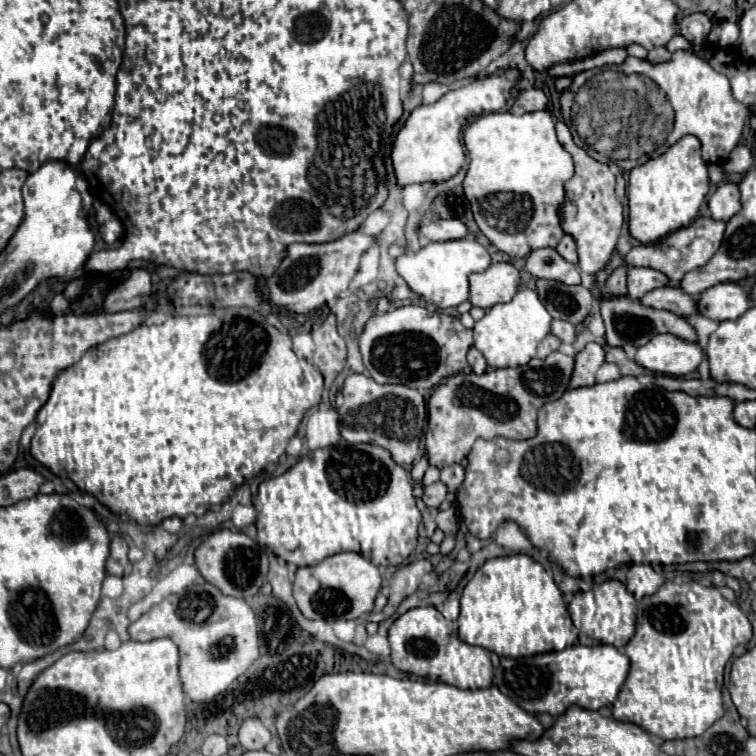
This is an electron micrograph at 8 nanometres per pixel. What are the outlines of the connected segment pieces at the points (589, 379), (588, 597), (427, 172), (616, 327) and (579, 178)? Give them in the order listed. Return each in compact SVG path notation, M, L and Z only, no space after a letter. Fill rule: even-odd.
M588 344L582 352L578 352L574 372L570 378L570 388L592 386L596 370L602 366L602 362L604 362L604 350L600 344Z
M618 580L602 582L588 592L577 592L568 605L568 613L574 626L582 630L580 632L580 644L584 644L584 646L612 644L616 648L622 648L634 636L636 600L626 590L626 586Z
M504 70L500 76L476 78L472 84L452 90L444 94L434 104L422 104L412 110L404 126L394 138L392 144L392 166L396 174L396 184L400 188L410 184L424 184L424 182L446 182L450 180L464 164L464 146L462 146L462 130L472 120L472 116L480 116L484 112L500 110L506 100L510 98L510 90L518 80L516 70Z
M608 298L608 300L600 300L600 312L602 312L602 320L606 326L606 342L608 346L644 346L650 336L656 334L672 334L672 336L680 336L680 340L696 340L696 330L692 324L688 324L688 320L684 320L682 316L676 316L668 310L656 310L656 308L648 308L636 300L630 298Z
M556 120L556 134L562 148L572 156L576 168L574 176L564 184L564 204L560 206L562 228L576 240L578 258L580 258L578 266L586 272L598 274L608 264L624 222L622 218L624 208L614 194L614 174L608 164L596 162L592 156L588 156L582 148L574 144L572 134L562 120Z

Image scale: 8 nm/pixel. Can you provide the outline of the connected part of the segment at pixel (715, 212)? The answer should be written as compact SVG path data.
M722 182L708 198L708 208L714 220L728 222L740 210L740 190L734 182Z

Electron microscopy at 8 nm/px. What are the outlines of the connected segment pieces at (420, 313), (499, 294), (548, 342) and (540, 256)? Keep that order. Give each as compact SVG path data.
M400 306L400 308L390 308L384 314L374 314L368 324L364 326L364 332L360 336L360 352L364 366L370 374L380 384L404 384L416 390L432 390L434 386L440 384L442 378L448 378L456 372L462 372L468 362L466 362L466 352L472 346L472 330L464 328L462 322L450 314L442 312L428 312L422 306Z
M498 262L488 270L470 276L470 302L484 310L500 302L510 302L518 290L520 274L512 264Z
M548 334L548 336L538 344L538 358L546 358L550 352L558 350L558 346L560 346L560 344L562 344L562 342L560 342L560 340L556 340L556 336Z
M540 248L532 250L526 260L526 270L534 278L546 278L546 280L558 280L564 284L580 284L578 268L570 262L566 262L556 248Z

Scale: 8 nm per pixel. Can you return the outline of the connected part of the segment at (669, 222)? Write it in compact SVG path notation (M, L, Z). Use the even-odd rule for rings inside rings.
M684 136L662 156L636 166L630 172L626 190L630 202L630 234L642 244L652 244L676 232L676 228L686 228L698 216L698 210L710 190L706 168L708 164L700 156L700 142L694 136Z

